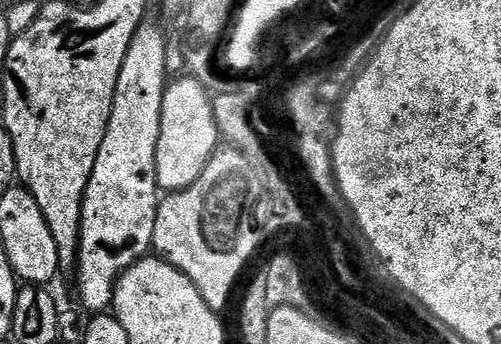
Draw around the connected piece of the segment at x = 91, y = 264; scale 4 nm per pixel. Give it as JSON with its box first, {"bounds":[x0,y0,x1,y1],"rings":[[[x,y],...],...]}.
{"bounds":[77,23,169,315],"rings":[[[144,23],[133,35],[133,43],[121,67],[117,83],[112,117],[105,131],[104,143],[97,157],[96,167],[84,193],[83,230],[77,258],[79,269],[79,297],[88,309],[88,314],[99,315],[112,308],[115,300],[115,285],[126,269],[136,265],[153,249],[153,231],[159,214],[161,190],[157,183],[157,139],[161,135],[161,111],[165,91],[169,84],[167,77],[167,37],[159,25]]]}

